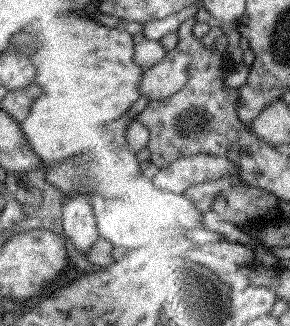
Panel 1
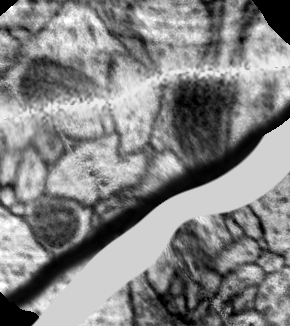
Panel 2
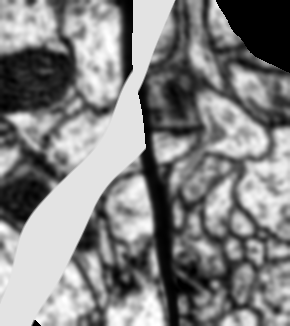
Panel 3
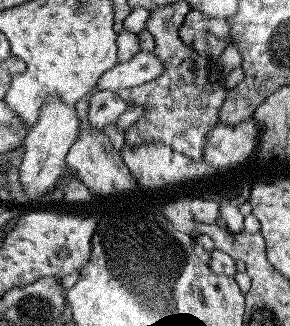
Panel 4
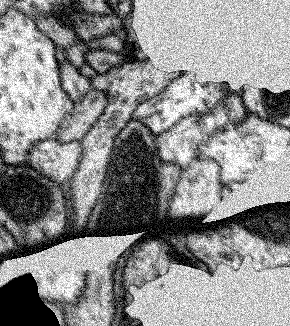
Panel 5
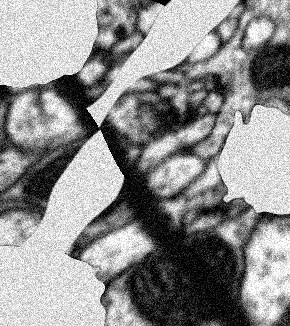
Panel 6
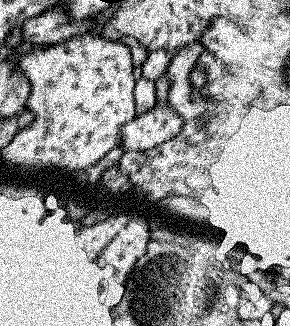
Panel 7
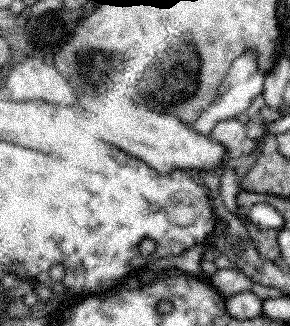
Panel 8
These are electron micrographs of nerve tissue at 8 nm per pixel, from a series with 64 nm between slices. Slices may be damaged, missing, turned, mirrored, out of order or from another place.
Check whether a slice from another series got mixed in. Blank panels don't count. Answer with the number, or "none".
8

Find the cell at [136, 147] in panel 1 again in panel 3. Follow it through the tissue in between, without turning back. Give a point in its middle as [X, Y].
[211, 167]

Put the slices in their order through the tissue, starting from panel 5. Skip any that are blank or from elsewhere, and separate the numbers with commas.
5, 2, 6, 3, 4, 7, 1

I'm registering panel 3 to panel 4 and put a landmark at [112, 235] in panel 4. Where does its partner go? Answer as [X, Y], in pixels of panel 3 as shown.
[55, 63]

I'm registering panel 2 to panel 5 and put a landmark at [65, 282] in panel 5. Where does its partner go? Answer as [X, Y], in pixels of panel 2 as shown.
[256, 25]

